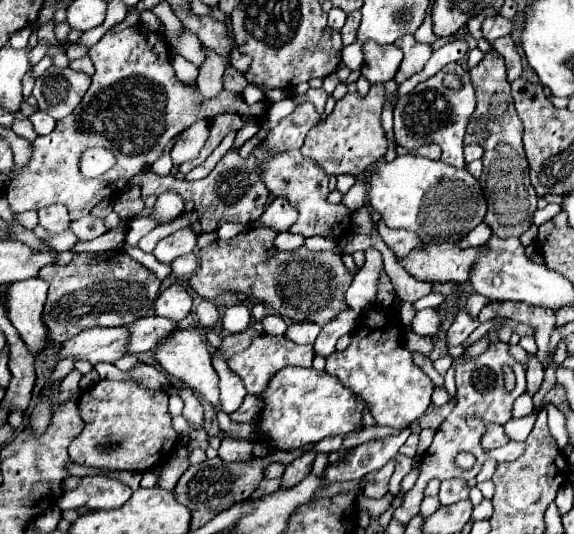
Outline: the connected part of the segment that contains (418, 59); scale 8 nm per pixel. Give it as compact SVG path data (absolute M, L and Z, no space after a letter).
M403 35L395 45L405 53L403 63L401 63L401 67L395 75L395 81L403 83L405 79L409 79L411 75L419 73L425 67L425 63L431 57L431 47L423 45L423 43L417 43L413 35Z

